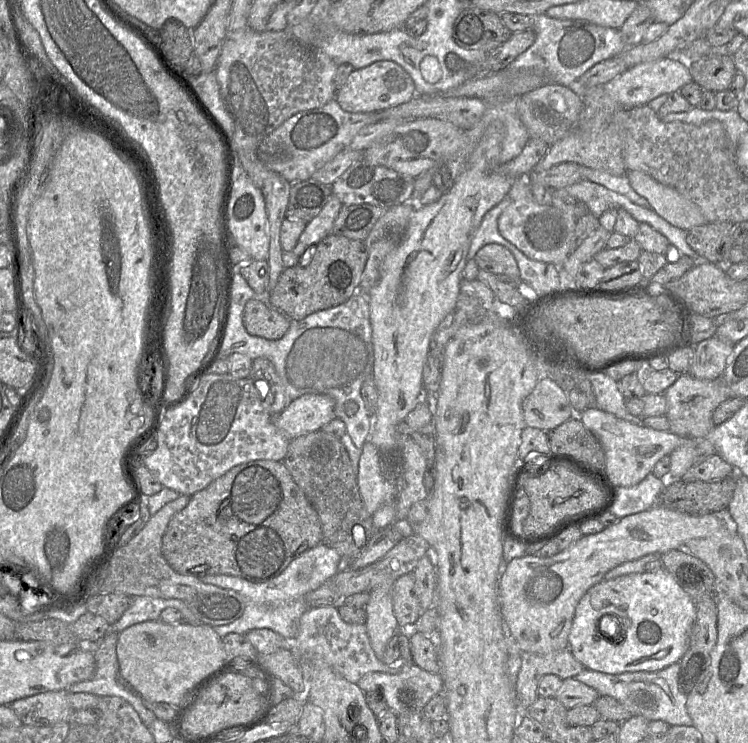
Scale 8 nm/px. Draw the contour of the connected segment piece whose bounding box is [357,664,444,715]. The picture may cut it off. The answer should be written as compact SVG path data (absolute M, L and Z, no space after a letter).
M409 664L409 667L398 674L368 673L357 682L357 686L365 693L381 694L387 703L388 709L396 715L422 712L429 700L435 695L442 694L444 689L440 673L427 672L415 664Z

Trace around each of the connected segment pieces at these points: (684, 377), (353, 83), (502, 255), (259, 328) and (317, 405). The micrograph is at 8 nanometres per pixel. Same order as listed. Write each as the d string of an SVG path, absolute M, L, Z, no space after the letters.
M689 373L679 374L677 380L664 393L666 413L670 423L669 430L679 436L696 440L705 438L716 426L712 420L714 410L725 400L732 397L731 390L721 381L701 380Z
M383 60L355 69L344 85L337 89L335 99L344 111L370 113L406 103L415 95L415 84L408 72L393 61Z
M497 243L487 244L477 252L474 259L479 269L496 275L508 275L517 282L517 288L521 283L517 261L504 246Z
M257 295L250 299L243 311L243 324L252 336L278 340L288 331L291 320L266 302Z
M304 394L293 400L275 421L289 439L320 430L335 416L335 401L325 394Z

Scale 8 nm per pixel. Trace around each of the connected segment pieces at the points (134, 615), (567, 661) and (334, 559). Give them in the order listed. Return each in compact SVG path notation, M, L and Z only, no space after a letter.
M148 596L131 597L131 605L117 620L110 626L111 632L120 634L125 629L138 623L147 621L157 621L161 612L169 607L178 609L182 614L182 620L186 623L199 625L201 622L187 607L187 605L179 599L153 598Z
M568 648L547 654L521 652L522 665L516 680L516 696L520 710L526 711L538 697L538 685L543 676L554 674L562 680L574 678L585 667Z
M320 543L300 554L282 573L268 581L253 582L232 575L202 576L200 577L202 582L234 590L244 598L245 602L244 612L238 619L229 624L214 626L213 630L223 638L230 633L245 635L252 629L267 628L290 642L297 636L300 617L306 610L312 608L305 601L305 595L328 582L340 570L342 570L342 556L337 550Z

